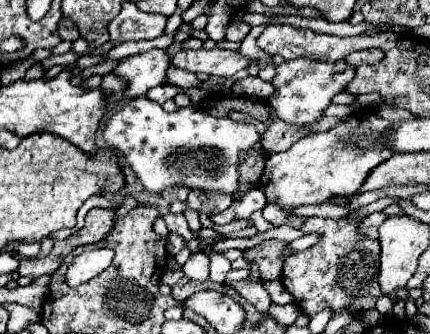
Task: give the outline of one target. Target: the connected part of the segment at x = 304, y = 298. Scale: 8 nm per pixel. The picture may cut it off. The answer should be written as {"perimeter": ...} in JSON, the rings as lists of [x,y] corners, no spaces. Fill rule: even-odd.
{"perimeter":[[[309,217],[303,225],[303,233],[317,233],[319,241],[295,255],[289,255],[285,259],[283,265],[283,285],[287,287],[287,291],[295,297],[295,303],[307,313],[307,315],[315,315],[317,311],[331,307],[335,313],[341,309],[351,307],[353,311],[367,311],[375,307],[375,299],[381,295],[379,291],[379,283],[377,283],[377,275],[379,275],[379,243],[375,239],[365,239],[365,235],[359,233],[359,225],[361,225],[363,217],[359,219],[321,219],[321,217]]]}

